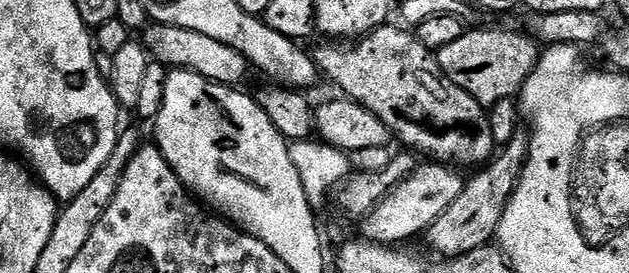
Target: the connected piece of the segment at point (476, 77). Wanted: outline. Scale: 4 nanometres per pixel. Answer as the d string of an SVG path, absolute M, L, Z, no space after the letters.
M486 26L483 30L467 29L466 33L460 36L453 44L444 44L444 48L436 51L436 57L440 68L468 96L472 96L481 104L481 106L491 108L498 101L505 98L514 98L521 91L522 86L528 80L528 76L536 68L540 57L540 46L535 39L531 38L529 33L518 30L501 30L498 26Z

